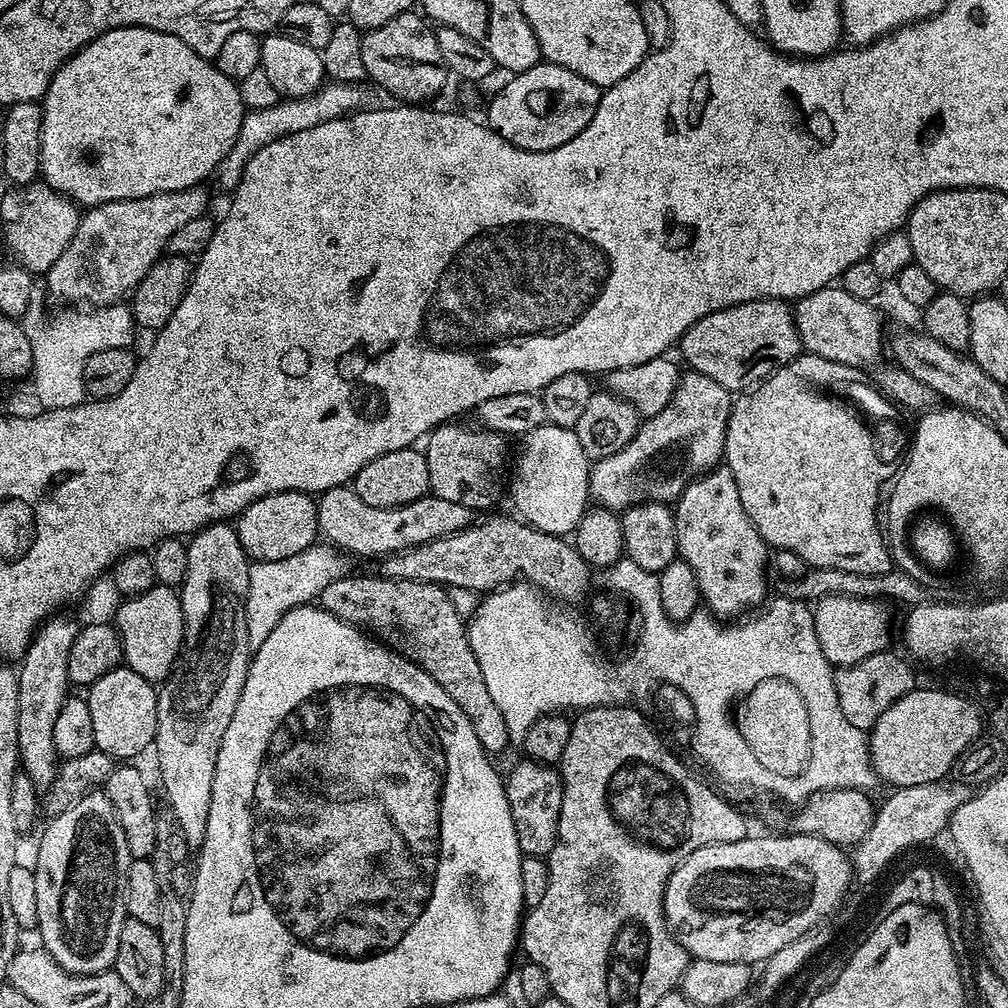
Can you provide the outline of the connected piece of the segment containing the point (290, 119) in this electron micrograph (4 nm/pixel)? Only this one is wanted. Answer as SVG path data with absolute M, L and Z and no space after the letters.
M328 82L306 97L296 99L281 99L278 104L269 109L254 109L245 115L242 122L242 130L238 130L238 138L226 154L218 169L220 184L227 190L235 189L240 180L240 174L244 170L244 163L260 150L262 146L269 144L271 140L277 140L279 136L289 136L298 130L310 130L310 126L318 126L322 122L341 119L353 112L358 112L369 107L368 92L363 83L338 84Z

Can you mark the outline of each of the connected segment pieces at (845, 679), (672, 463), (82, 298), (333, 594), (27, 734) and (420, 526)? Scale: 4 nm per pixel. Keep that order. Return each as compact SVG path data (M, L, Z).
M893 652L874 653L872 657L862 658L857 664L837 667L833 671L838 706L842 706L842 714L846 714L846 722L850 722L850 726L871 730L892 703L917 687L918 680L907 664L909 661L903 655L895 656Z
M685 371L661 412L647 417L618 454L610 454L610 458L591 465L589 497L599 507L613 510L632 508L635 504L676 501L688 484L721 463L733 399L733 393L718 386L714 378Z
M197 186L181 192L160 192L156 196L115 200L109 204L89 207L80 217L80 225L78 230L74 230L74 238L70 238L70 246L62 250L58 262L54 262L54 266L50 266L46 274L49 290L54 295L69 300L72 303L69 305L72 306L103 306L123 301L148 273L152 263L165 255L171 235L186 222L193 221L209 211L208 196L204 190L203 187Z
M345 574L340 580L330 582L330 586L320 592L318 604L338 619L354 624L361 630L370 630L371 635L380 643L387 644L400 656L405 656L407 660L426 670L426 674L430 674L430 678L434 678L434 682L438 682L438 686L442 686L442 690L446 690L446 694L450 694L450 698L454 698L454 702L458 702L460 709L468 715L469 722L474 726L474 734L478 734L478 742L485 752L497 754L496 752L504 752L510 748L506 718L502 718L502 710L498 710L498 706L490 698L490 690L486 690L482 666L478 666L478 658L474 658L474 650L468 641L465 617L460 616L449 593L441 585L423 584L417 580L389 580L379 574Z
M53 614L37 628L36 635L29 642L28 649L24 651L18 664L18 764L40 790L47 790L56 776L58 757L54 750L54 722L70 695L70 646L74 646L74 638L81 629L79 623L75 624L70 617L64 615Z
M341 486L319 493L316 500L316 526L319 535L329 545L345 553L353 552L356 556L383 558L394 552L405 552L408 548L461 532L473 520L473 509L458 506L458 502L446 502L446 498L431 494L397 508L379 508L362 502L362 498L358 498L358 494L350 486Z

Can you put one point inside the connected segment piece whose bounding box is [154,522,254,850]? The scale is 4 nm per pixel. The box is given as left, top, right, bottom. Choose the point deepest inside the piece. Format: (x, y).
(194, 705)

